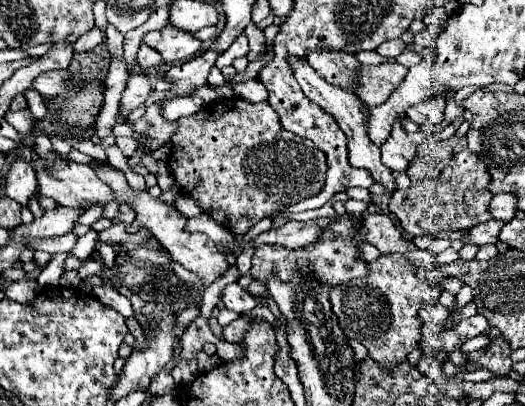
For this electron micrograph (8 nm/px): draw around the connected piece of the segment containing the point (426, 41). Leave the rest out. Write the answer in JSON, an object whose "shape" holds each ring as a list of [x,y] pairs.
{"shape":[[[425,26],[423,32],[414,35],[414,40],[416,44],[421,44],[422,47],[436,49],[437,37],[438,34],[435,34],[433,30],[429,30],[429,28]]]}

